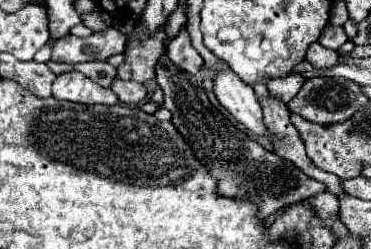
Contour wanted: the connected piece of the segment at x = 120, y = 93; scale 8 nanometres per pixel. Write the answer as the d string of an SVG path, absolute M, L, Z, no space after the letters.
M113 79L109 89L119 97L121 103L127 103L127 105L139 105L147 91L141 83L133 83L133 81L121 81L121 79Z

